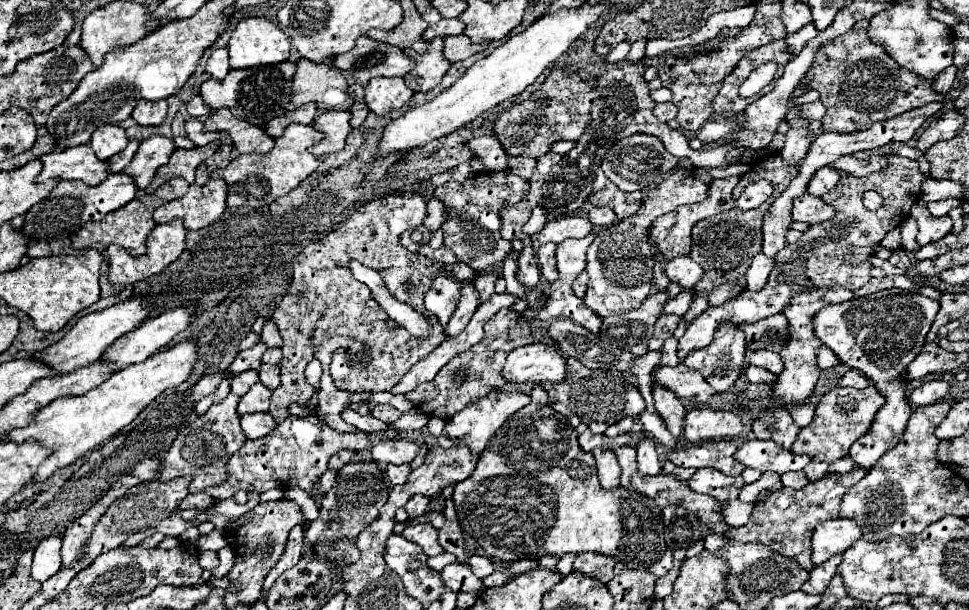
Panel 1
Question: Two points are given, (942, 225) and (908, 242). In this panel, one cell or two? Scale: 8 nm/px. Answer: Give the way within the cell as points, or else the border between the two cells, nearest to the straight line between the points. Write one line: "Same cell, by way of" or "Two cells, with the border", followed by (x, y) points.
Two cells, with the border (910, 215), (911, 218), (914, 218), (914, 221), (918, 224), (918, 234), (916, 237), (916, 241), (920, 247)

